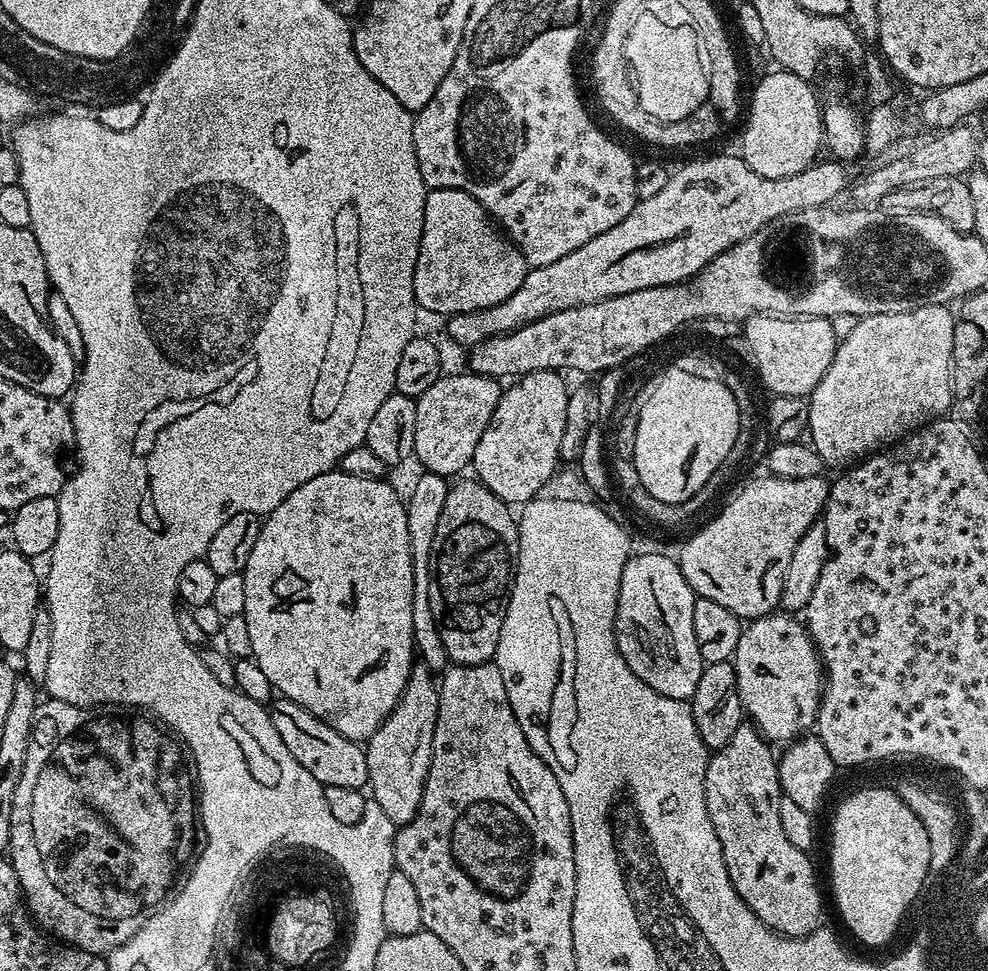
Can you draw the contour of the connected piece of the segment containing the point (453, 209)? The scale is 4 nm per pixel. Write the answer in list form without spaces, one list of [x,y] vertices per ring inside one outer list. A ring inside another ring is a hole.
[[[433,188],[428,192],[424,203],[420,253],[414,266],[414,294],[417,305],[423,311],[425,308],[428,312],[441,312],[441,317],[447,318],[460,312],[498,306],[498,302],[510,298],[510,294],[522,286],[529,267],[519,248],[501,235],[484,207],[470,194],[457,188]]]

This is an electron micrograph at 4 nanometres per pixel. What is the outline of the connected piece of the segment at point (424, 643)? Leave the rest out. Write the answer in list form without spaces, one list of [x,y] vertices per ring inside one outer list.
[[[421,471],[412,493],[406,496],[406,526],[410,530],[410,550],[414,566],[414,642],[419,659],[433,670],[449,667],[446,646],[442,646],[442,634],[438,634],[438,622],[434,622],[434,610],[430,610],[430,550],[434,542],[434,530],[438,530],[438,518],[442,518],[442,506],[450,484],[447,479],[433,472]]]

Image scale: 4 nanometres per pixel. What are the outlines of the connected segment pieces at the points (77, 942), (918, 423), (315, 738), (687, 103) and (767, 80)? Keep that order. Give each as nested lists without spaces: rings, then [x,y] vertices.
[[[51,698],[45,701],[45,704],[44,701],[37,703],[34,710],[34,726],[24,751],[22,778],[18,778],[18,790],[14,790],[7,855],[18,874],[18,882],[24,891],[32,919],[47,935],[71,944],[78,950],[107,954],[134,938],[140,927],[164,907],[193,859],[192,843],[196,840],[196,832],[198,836],[198,792],[194,787],[194,765],[183,743],[165,725],[141,709],[127,706],[81,706]]]
[[[942,304],[922,306],[918,310],[910,310],[902,314],[874,314],[873,316],[861,316],[858,326],[845,340],[836,345],[836,353],[818,386],[810,393],[808,400],[808,426],[814,434],[812,449],[824,459],[825,465],[844,464],[840,466],[852,466],[857,462],[873,455],[877,450],[891,445],[893,442],[913,433],[918,428],[931,424],[945,415],[944,412],[954,401],[952,391],[952,351],[954,350],[954,326],[957,317],[952,316],[953,309]]]
[[[283,698],[273,699],[270,705],[274,730],[278,730],[278,738],[286,745],[286,750],[294,754],[297,760],[325,788],[330,786],[346,786],[347,788],[363,789],[368,782],[366,751],[357,741],[347,740],[338,730],[326,726],[314,714],[302,710],[294,702]]]
[[[641,11],[634,26],[630,26],[624,54],[642,110],[661,124],[676,124],[687,116],[696,115],[709,103],[707,74],[698,59],[694,28],[684,22],[667,24],[650,11]]]
[[[775,70],[776,72],[768,72],[756,84],[756,89],[752,92],[752,105],[747,105],[746,116],[748,112],[748,121],[744,124],[744,152],[742,151],[742,158],[750,166],[750,170],[754,170],[758,174],[762,174],[766,178],[786,178],[790,174],[798,174],[802,170],[806,170],[817,159],[816,154],[821,152],[824,144],[824,123],[822,122],[822,104],[818,99],[816,101],[816,92],[811,87],[813,86],[809,81],[801,78],[798,74],[793,72],[786,72],[783,70]]]

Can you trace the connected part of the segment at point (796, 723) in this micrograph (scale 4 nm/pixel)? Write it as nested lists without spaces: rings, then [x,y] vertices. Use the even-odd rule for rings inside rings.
[[[773,614],[751,621],[740,633],[734,663],[747,719],[765,737],[796,732],[815,717],[822,691],[820,653],[807,627],[795,615]]]

